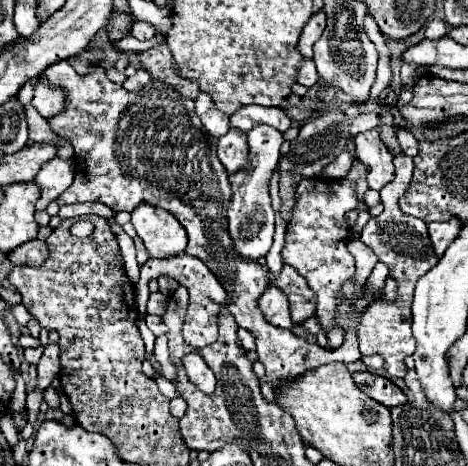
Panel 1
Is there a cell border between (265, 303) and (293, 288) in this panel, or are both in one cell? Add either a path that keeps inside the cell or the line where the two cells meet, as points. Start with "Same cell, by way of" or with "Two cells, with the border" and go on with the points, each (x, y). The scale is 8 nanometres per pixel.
Two cells, with the border (273, 281), (288, 297), (291, 321), (295, 325)

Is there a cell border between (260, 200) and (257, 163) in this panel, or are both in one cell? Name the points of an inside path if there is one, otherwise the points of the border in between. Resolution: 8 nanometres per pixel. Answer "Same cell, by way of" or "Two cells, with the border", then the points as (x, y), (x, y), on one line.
Same cell, by way of (259, 174)

